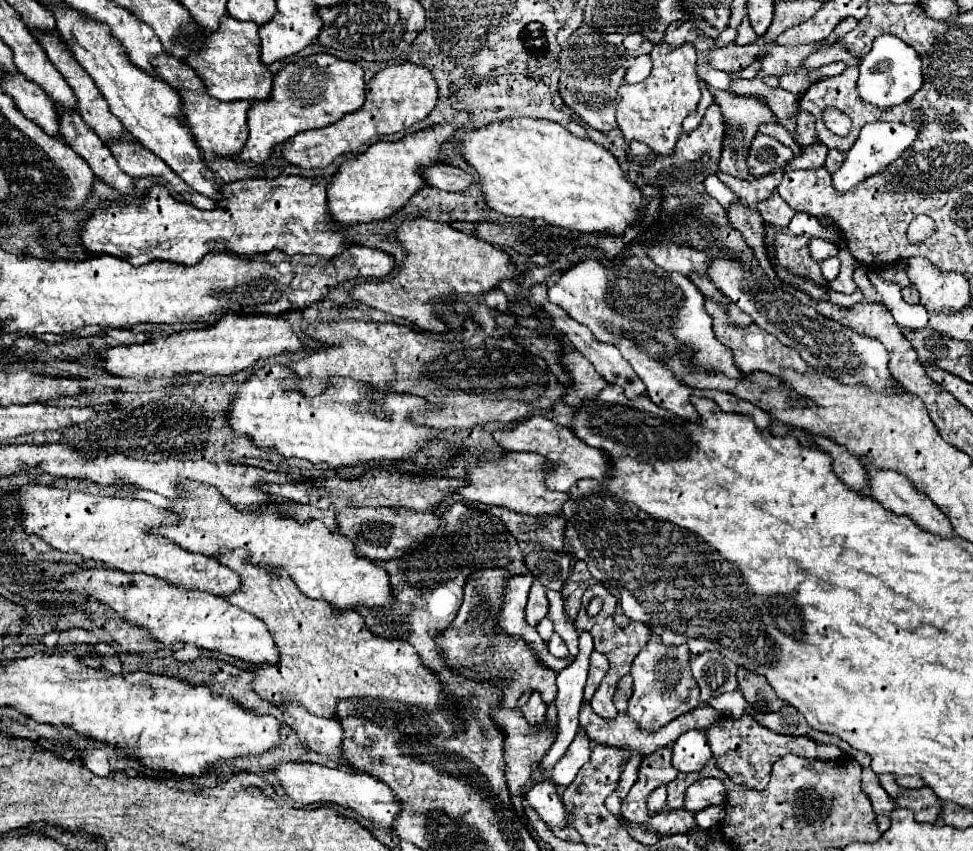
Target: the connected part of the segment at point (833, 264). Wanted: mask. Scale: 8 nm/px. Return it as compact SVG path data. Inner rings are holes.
M827 258L823 264L821 264L821 270L823 270L823 278L825 280L835 280L837 274L839 274L839 258Z

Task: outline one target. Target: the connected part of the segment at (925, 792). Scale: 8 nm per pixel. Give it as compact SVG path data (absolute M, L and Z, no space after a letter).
M887 774L887 776L879 776L881 786L885 788L885 792L895 800L897 806L901 808L911 808L915 810L915 820L919 822L937 822L941 816L941 802L939 796L929 788L919 788L919 790L907 790L901 788L895 782L895 776Z

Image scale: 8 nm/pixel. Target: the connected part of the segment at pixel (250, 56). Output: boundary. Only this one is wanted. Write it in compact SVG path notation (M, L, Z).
M225 14L219 22L219 28L215 32L209 32L207 28L201 28L203 40L193 42L189 46L189 56L185 64L189 64L195 74L203 80L207 86L207 92L215 96L217 100L265 100L271 92L273 74L267 66L259 60L259 36L257 36L257 24L251 22L239 22Z

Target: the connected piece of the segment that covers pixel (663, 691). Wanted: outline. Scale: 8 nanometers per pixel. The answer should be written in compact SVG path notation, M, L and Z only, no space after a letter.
M657 634L641 648L631 666L633 696L629 700L629 716L637 720L641 730L659 730L671 720L697 708L699 686L691 676L691 650L687 646L665 646Z

